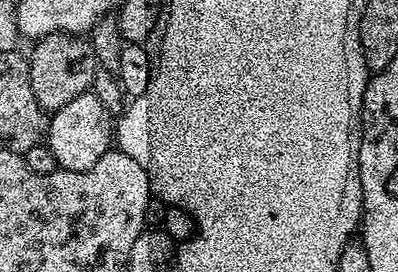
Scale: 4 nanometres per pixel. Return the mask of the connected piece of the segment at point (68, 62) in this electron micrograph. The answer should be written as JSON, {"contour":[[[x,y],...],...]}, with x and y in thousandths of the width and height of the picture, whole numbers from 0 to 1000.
{"contour":[[[128,125],[98,143],[70,213],[75,324],[85,324],[85,368],[113,412],[166,397],[176,368],[224,342],[244,265],[241,210],[229,151],[188,125]]]}

